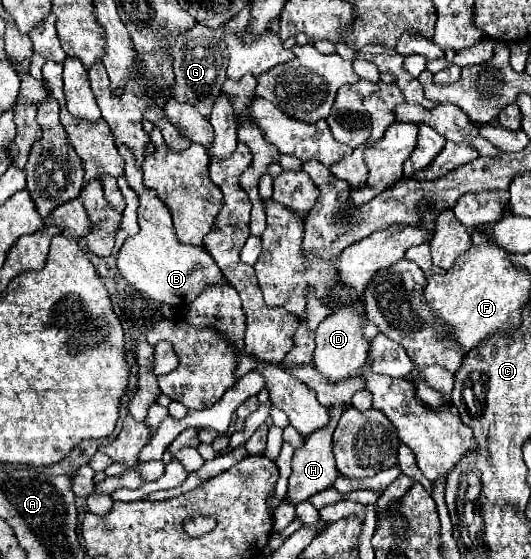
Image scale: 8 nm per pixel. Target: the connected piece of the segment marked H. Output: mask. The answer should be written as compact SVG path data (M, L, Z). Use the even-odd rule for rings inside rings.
M343 407L329 409L331 423L327 423L327 427L323 427L323 431L315 431L315 435L309 435L305 439L305 445L295 451L293 473L289 477L289 489L287 489L287 503L299 505L303 501L309 501L311 495L325 491L339 477L339 471L335 467L335 455L333 455L333 431L335 431L335 423L339 421L341 411L343 411Z

